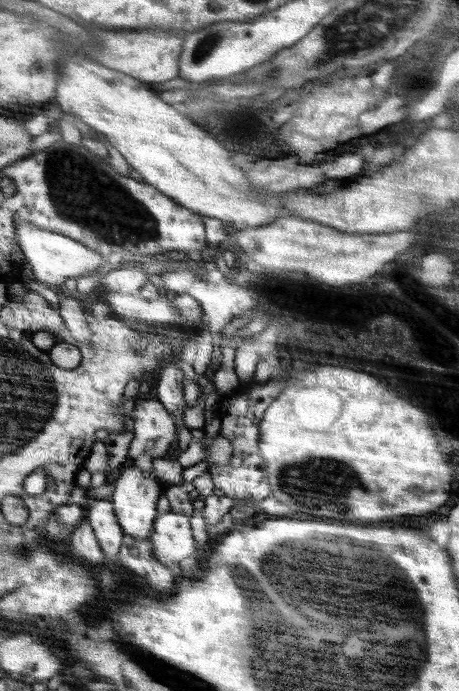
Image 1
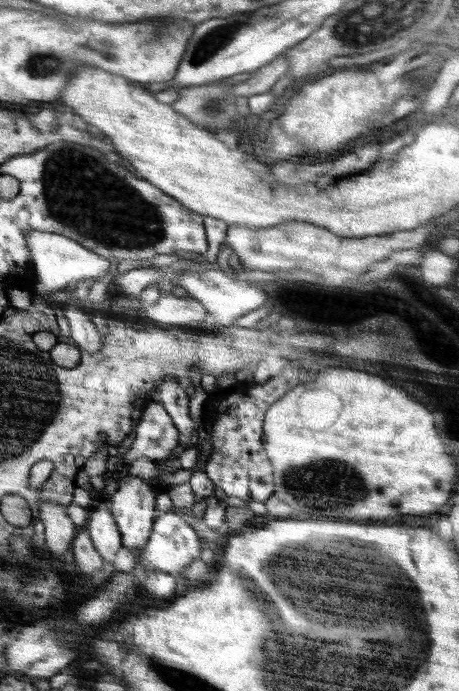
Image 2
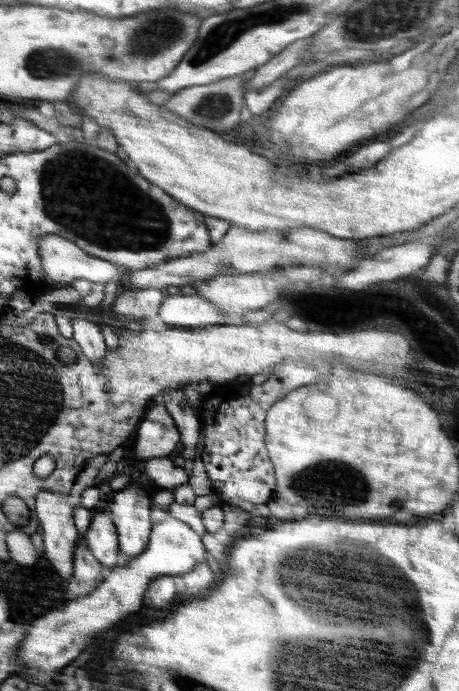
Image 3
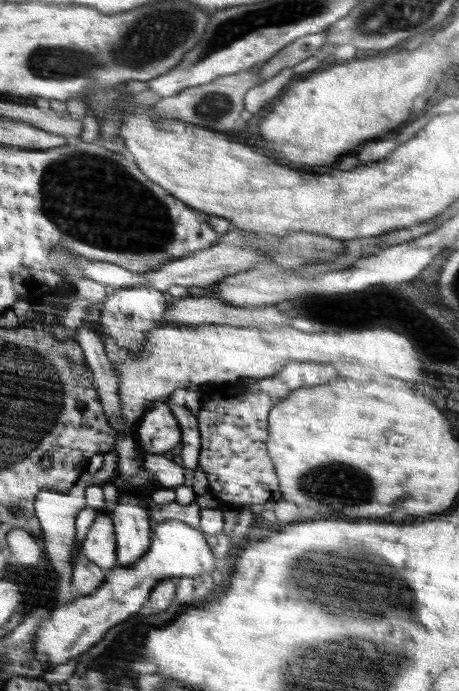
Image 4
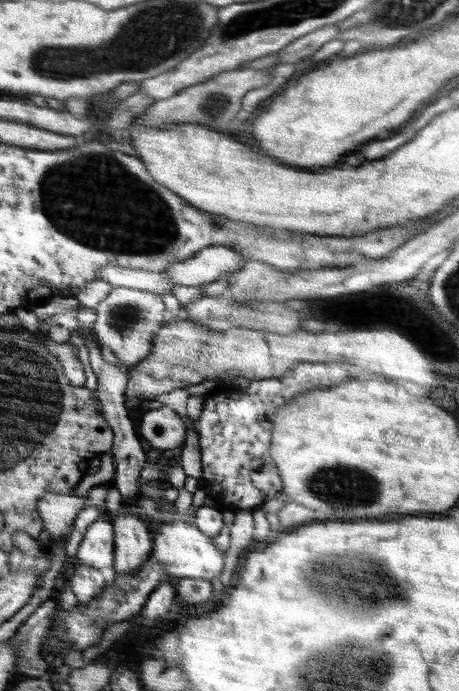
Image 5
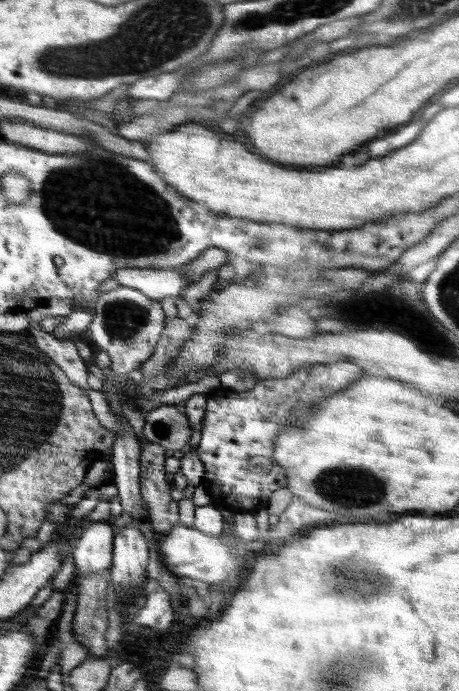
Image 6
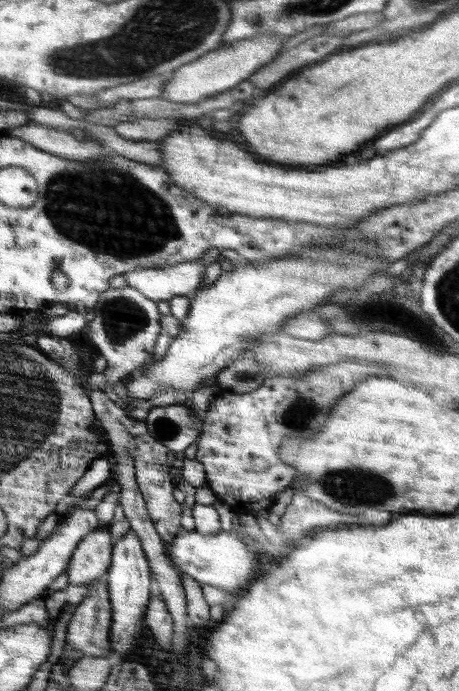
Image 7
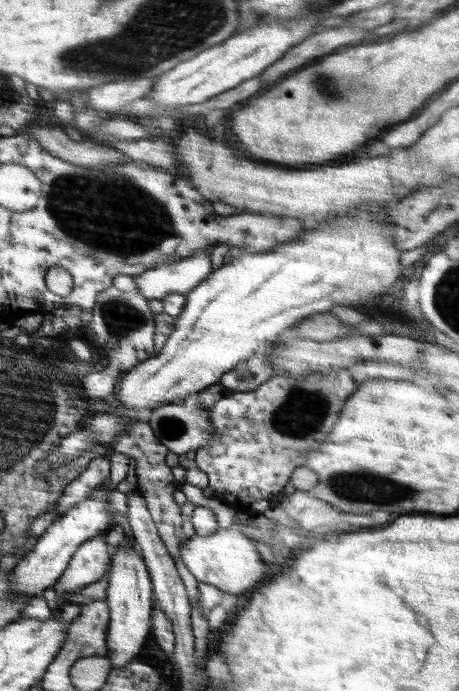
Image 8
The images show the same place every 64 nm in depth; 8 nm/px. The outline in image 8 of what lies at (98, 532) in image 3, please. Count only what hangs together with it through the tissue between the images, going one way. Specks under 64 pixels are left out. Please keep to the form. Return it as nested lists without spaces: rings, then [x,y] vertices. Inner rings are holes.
[[[104,535],[94,536],[94,539],[86,540],[78,547],[69,566],[66,567],[66,572],[54,585],[57,597],[62,598],[68,592],[78,592],[106,573],[110,558],[104,539]]]

